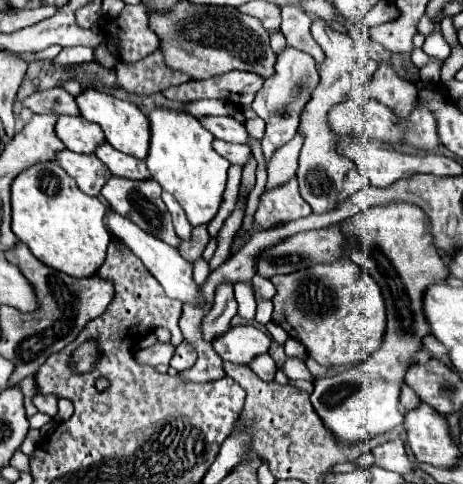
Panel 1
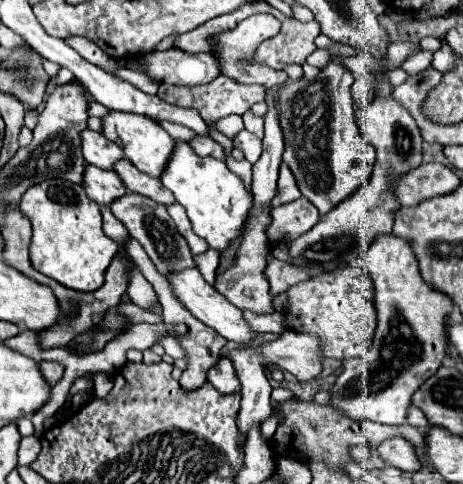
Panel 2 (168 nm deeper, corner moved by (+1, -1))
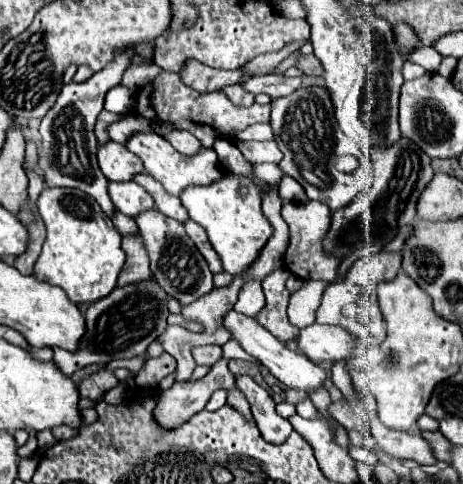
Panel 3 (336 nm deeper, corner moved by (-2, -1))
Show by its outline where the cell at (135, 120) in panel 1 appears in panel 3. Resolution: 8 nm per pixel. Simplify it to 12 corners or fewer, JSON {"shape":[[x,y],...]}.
{"shape":[[162,135],[124,143],[144,171],[178,195],[226,173],[212,149],[178,153]]}

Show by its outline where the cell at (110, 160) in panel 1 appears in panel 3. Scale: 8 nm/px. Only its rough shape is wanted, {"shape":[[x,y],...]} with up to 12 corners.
{"shape":[[148,173],[132,181],[152,195],[156,209],[180,223],[188,219],[180,199]]}

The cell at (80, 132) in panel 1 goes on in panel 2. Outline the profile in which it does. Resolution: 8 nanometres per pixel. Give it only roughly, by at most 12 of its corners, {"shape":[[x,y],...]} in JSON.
{"shape":[[91,129],[83,131],[89,165],[113,171],[125,157],[119,145]]}

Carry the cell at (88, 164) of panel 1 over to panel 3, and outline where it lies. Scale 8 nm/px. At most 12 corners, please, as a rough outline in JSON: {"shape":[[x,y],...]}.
{"shape":[[110,181],[116,211],[128,217],[154,207],[134,181]]}

